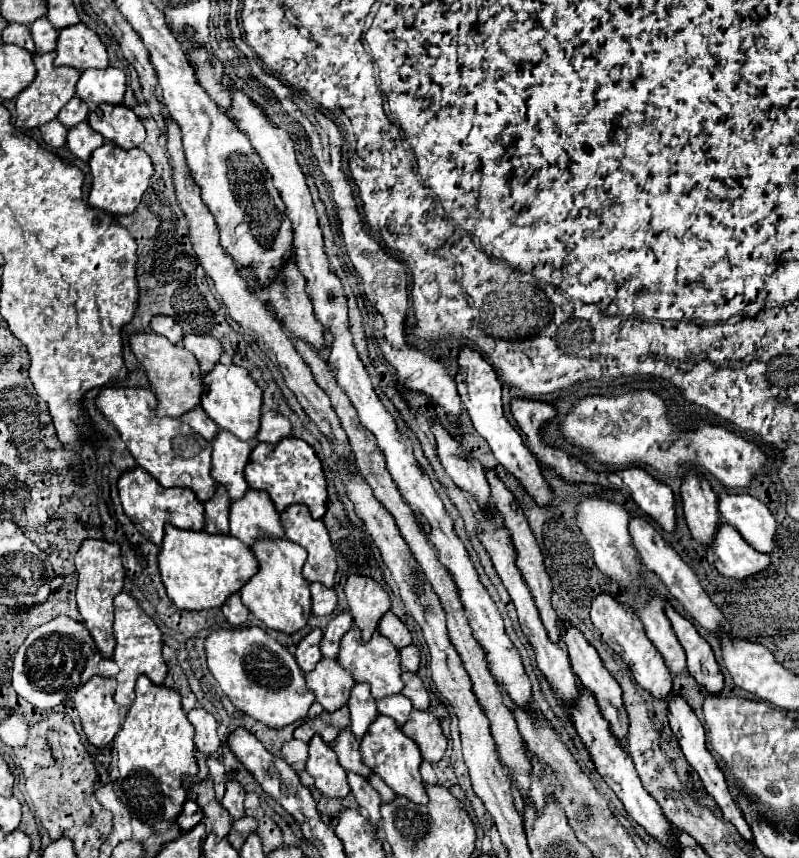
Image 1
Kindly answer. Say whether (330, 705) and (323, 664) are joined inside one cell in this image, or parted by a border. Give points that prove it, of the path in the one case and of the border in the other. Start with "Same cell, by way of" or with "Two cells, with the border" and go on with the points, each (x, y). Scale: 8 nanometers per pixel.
Same cell, by way of (321, 699)

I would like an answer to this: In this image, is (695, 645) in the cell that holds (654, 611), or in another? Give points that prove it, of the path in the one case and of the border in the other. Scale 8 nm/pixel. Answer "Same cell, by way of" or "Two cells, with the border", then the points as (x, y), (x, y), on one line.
Two cells, with the border (665, 602), (666, 615), (687, 657), (687, 672)

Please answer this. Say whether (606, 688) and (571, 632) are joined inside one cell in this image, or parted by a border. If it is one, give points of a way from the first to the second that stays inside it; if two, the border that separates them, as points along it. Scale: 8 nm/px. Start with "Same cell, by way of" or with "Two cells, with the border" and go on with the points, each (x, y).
Same cell, by way of (577, 652)

